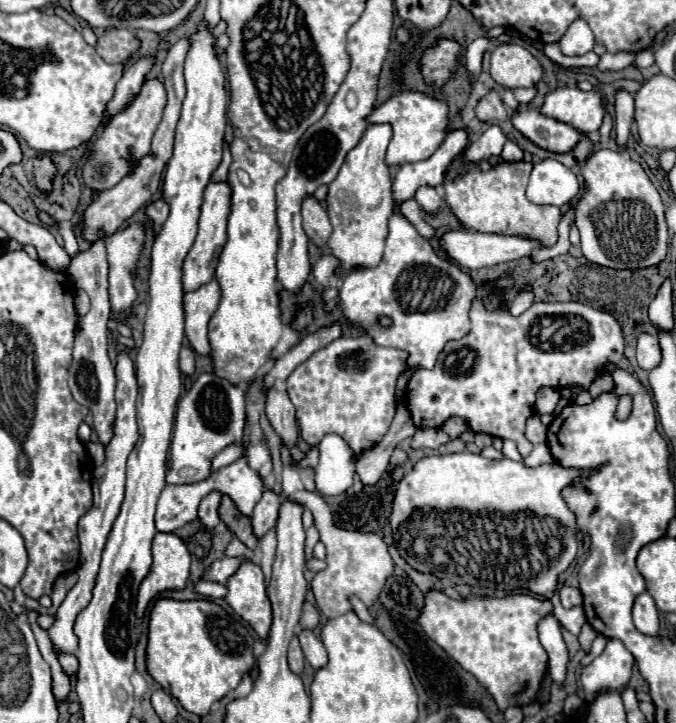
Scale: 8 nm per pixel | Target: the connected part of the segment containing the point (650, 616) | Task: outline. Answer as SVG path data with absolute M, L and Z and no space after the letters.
M642 593L632 609L632 619L636 629L642 635L658 637L660 635L660 619L658 619L658 609L654 605L654 599L648 593Z

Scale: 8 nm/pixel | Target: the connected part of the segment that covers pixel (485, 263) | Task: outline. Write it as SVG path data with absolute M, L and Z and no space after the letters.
M460 229L460 231L450 231L440 239L442 249L448 253L452 261L456 261L464 269L480 269L480 267L492 267L498 263L514 261L520 257L528 257L534 251L542 249L542 245L536 239L520 237L520 235L502 235L502 233L480 233L480 231L470 231L470 229Z

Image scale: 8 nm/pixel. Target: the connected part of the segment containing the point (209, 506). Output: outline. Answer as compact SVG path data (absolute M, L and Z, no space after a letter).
M210 491L202 503L200 503L200 509L198 509L198 517L200 521L208 527L208 531L212 531L218 523L220 523L220 517L218 517L218 505L220 505L220 491Z

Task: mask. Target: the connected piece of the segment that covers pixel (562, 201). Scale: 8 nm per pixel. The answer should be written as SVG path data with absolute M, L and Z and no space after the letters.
M544 159L534 165L526 197L538 205L562 207L580 191L576 175L556 159Z

